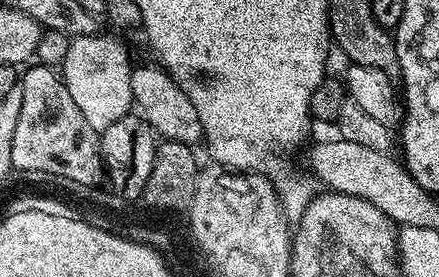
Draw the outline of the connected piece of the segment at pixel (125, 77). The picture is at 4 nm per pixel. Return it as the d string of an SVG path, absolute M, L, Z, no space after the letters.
M93 34L87 37L75 37L70 40L67 59L59 67L60 76L65 82L71 99L83 111L87 123L98 131L119 123L119 119L130 116L134 108L132 75L134 62L129 62L129 49L113 37L101 37Z

